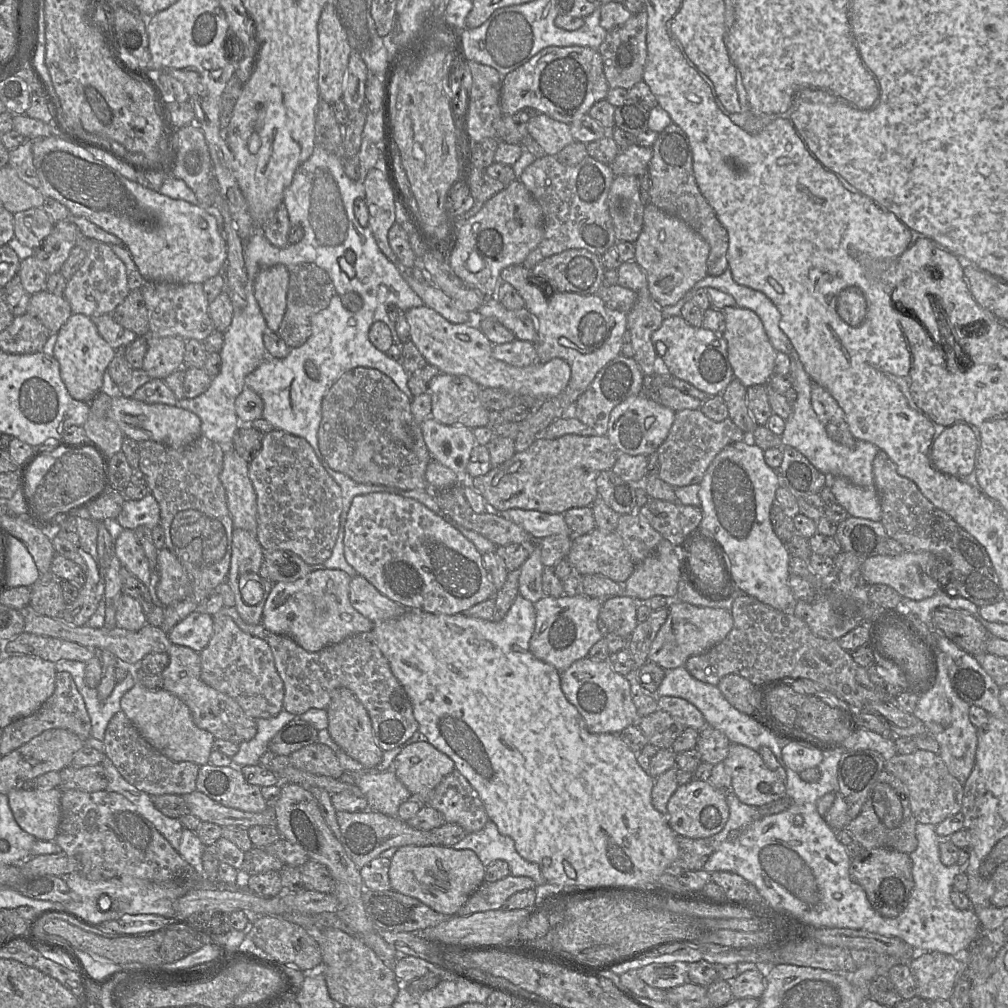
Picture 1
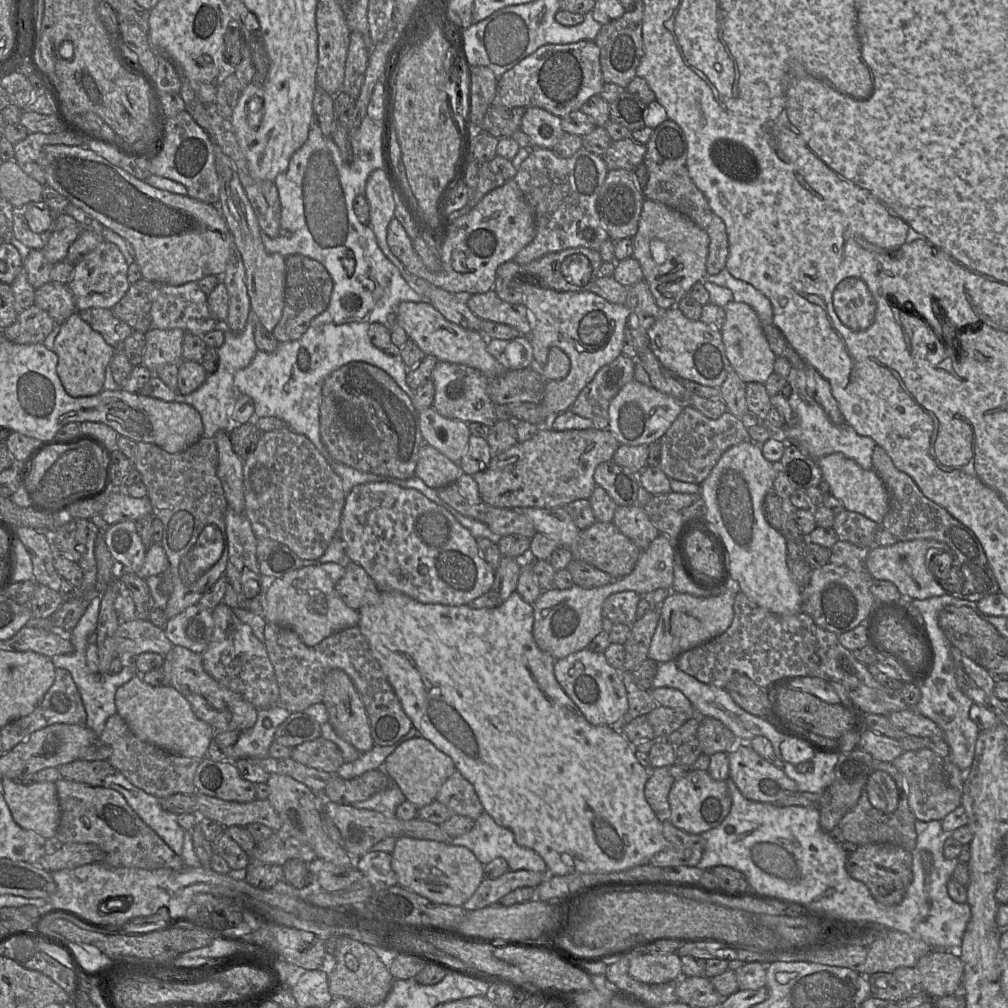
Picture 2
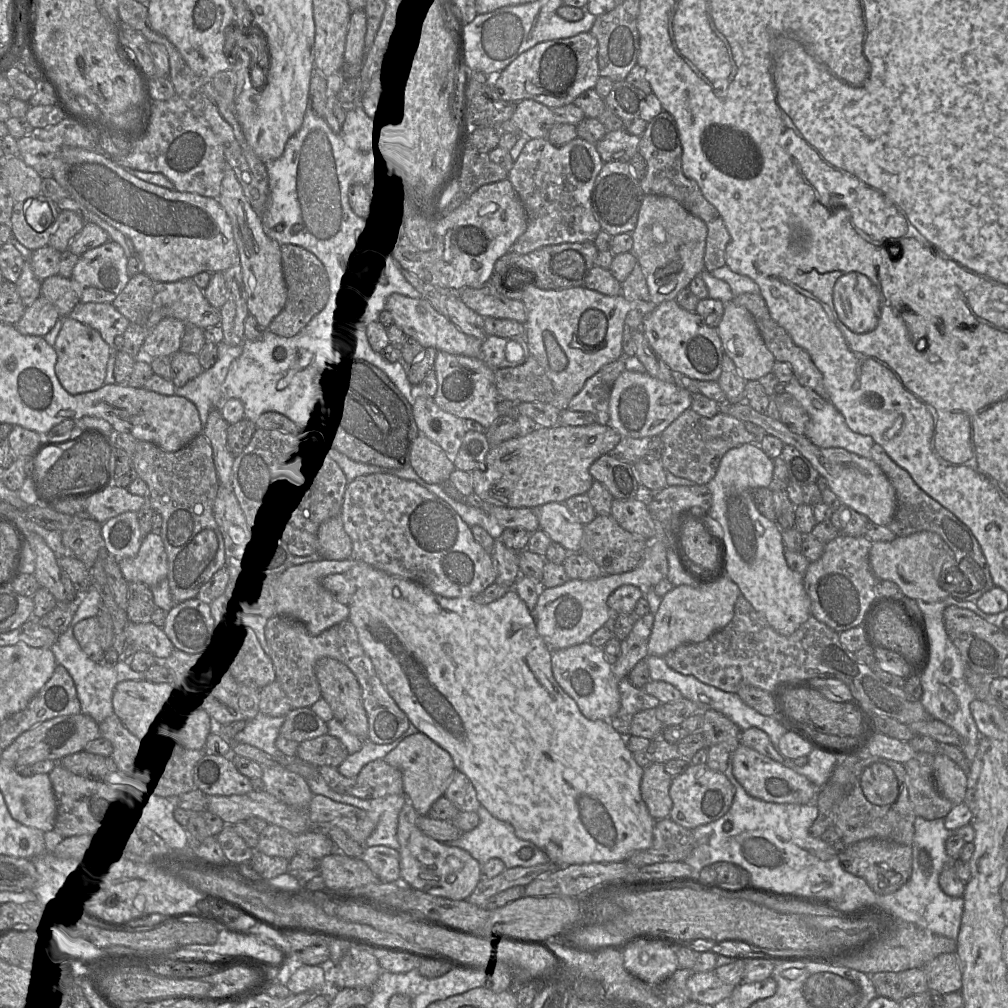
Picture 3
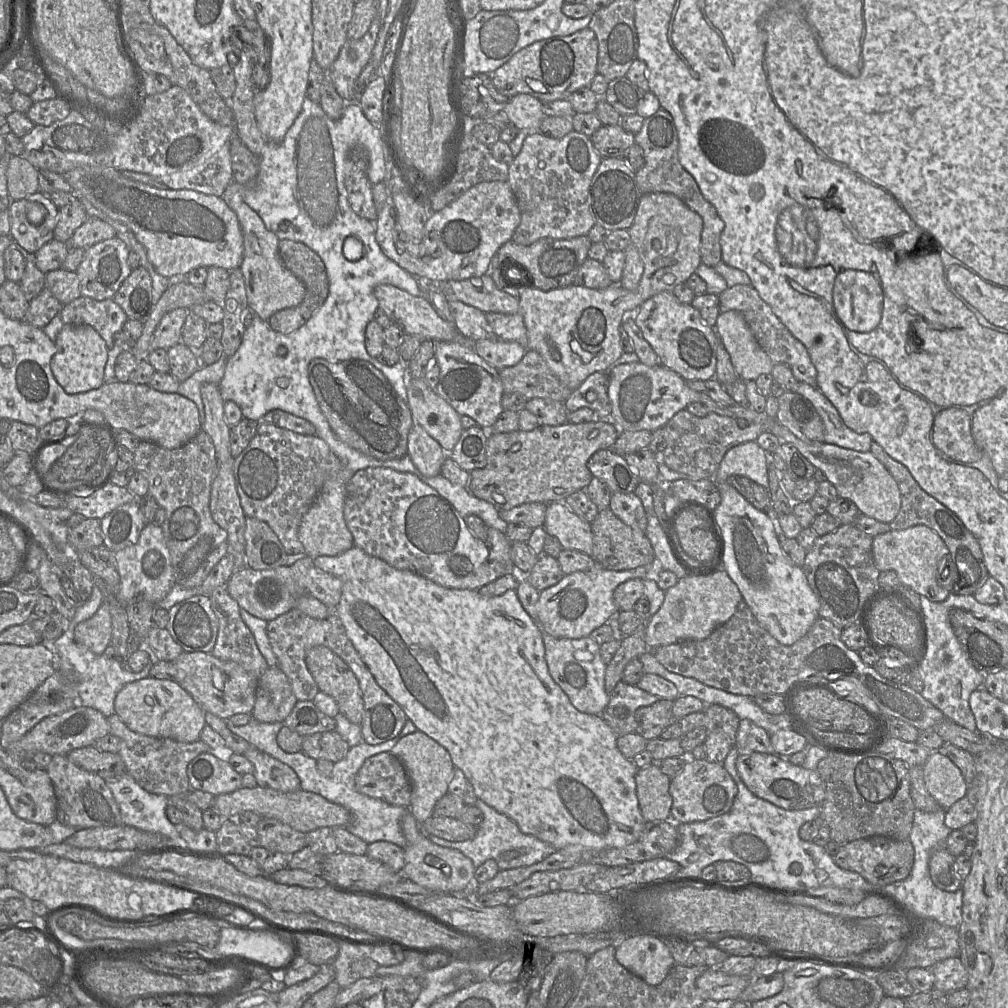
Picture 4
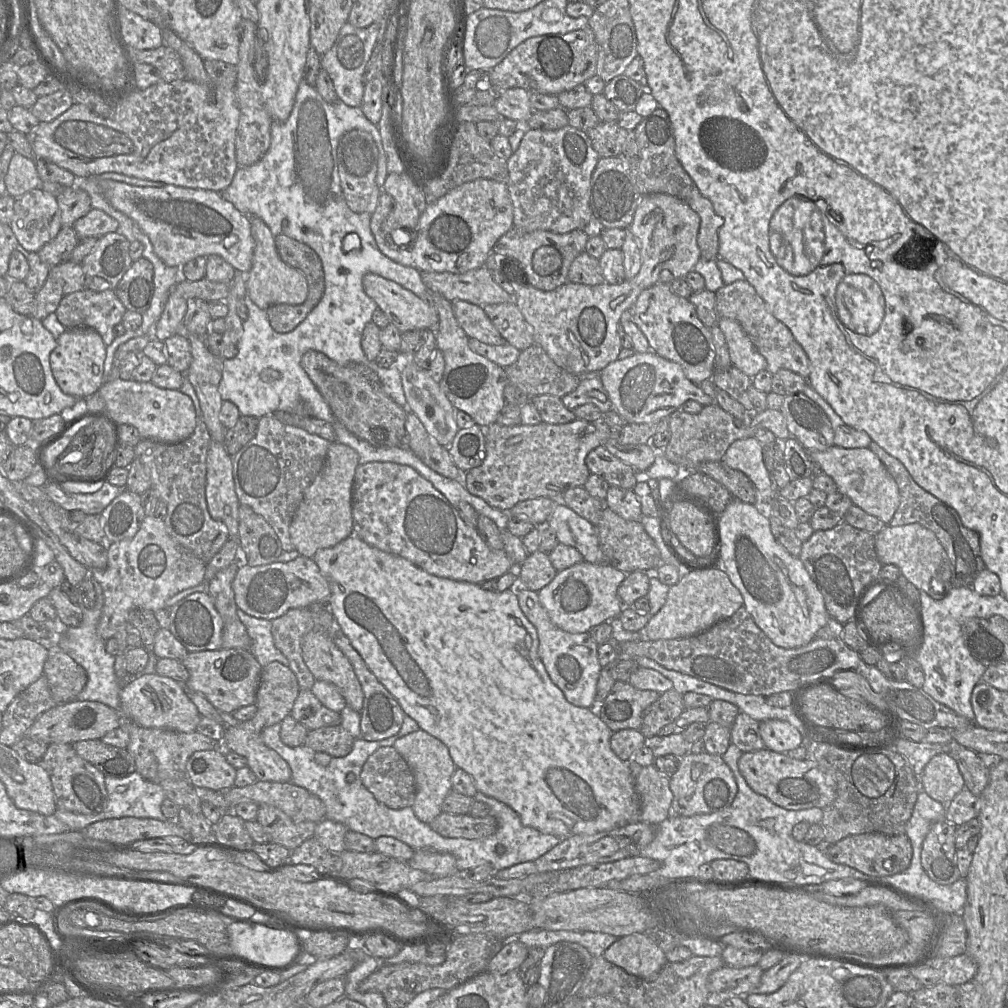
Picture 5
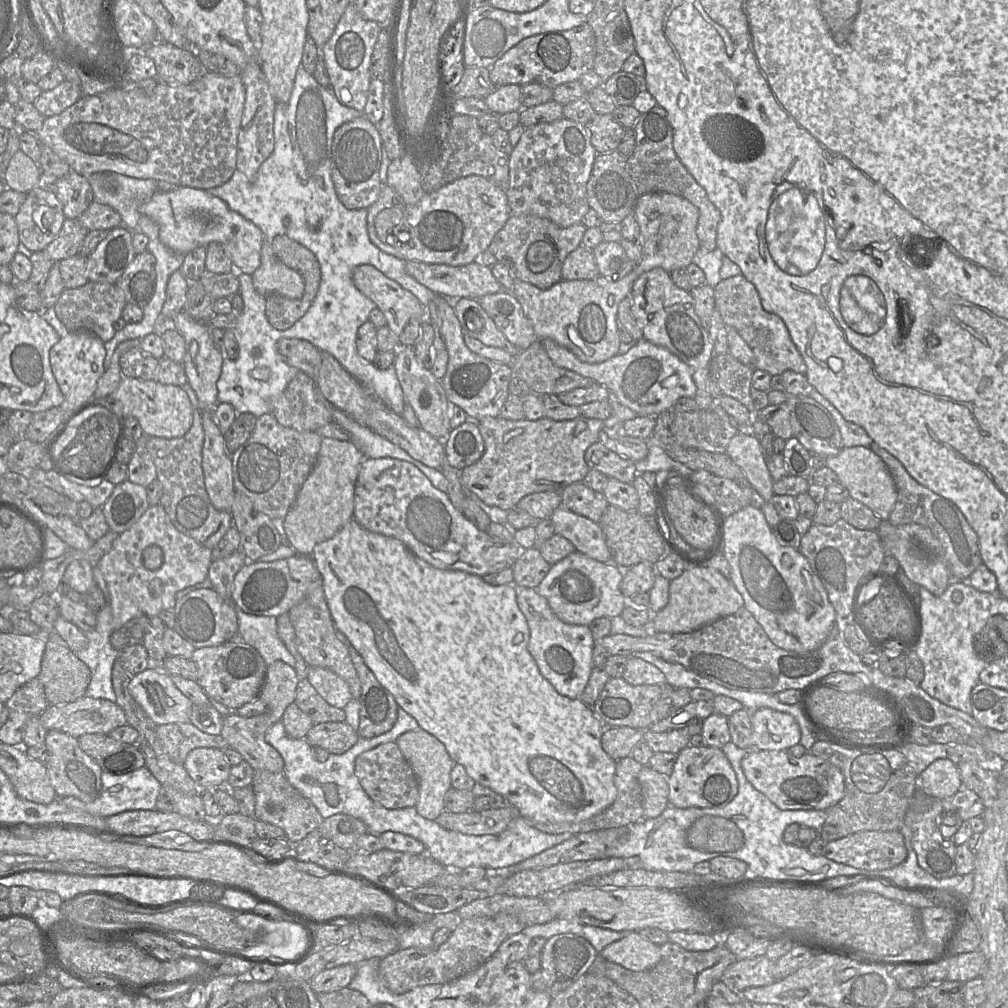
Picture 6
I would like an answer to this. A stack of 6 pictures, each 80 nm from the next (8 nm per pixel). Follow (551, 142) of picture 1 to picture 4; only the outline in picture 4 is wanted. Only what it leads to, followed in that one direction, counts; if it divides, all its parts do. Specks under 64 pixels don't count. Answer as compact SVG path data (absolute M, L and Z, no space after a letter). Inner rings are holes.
M520 93L511 98L503 110L512 124L520 131L539 132L542 119L546 116L542 110L542 102L529 95Z

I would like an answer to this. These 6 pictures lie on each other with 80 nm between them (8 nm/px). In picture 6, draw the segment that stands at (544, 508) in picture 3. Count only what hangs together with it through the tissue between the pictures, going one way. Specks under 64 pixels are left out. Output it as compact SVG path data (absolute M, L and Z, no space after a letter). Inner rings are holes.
M560 506L550 517L555 533L569 540L586 556L603 563L612 562L611 553L598 523Z

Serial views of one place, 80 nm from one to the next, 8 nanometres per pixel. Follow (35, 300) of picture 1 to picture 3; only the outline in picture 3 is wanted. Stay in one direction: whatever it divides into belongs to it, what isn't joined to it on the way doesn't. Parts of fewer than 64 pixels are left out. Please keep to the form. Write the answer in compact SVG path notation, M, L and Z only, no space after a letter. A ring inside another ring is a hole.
M52 275L41 281L41 295L56 307L60 317L69 316L80 302L78 286L73 279L59 275Z

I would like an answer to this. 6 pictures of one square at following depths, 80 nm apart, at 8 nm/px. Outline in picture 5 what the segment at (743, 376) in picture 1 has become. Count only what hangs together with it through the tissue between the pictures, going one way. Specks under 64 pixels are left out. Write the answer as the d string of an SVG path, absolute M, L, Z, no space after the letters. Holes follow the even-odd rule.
M719 317L717 324L725 336L733 366L750 378L761 370L766 370L765 357L755 348L741 325L735 320Z

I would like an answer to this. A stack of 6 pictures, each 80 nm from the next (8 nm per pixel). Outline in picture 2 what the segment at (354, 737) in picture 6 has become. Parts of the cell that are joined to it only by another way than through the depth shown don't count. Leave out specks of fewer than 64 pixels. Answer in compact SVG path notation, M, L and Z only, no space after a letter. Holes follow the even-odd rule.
M321 736L294 747L291 758L303 765L331 774L336 774L345 763L340 748Z

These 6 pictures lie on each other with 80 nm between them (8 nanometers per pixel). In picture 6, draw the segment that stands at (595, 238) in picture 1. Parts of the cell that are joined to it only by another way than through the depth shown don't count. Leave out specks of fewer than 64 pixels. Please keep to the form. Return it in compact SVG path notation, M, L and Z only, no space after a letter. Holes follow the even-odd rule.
M565 117L550 123L525 127L519 142L509 155L509 186L506 191L511 215L535 215L547 218L560 227L582 221L590 209L587 184L598 153L591 144L590 133L581 123Z

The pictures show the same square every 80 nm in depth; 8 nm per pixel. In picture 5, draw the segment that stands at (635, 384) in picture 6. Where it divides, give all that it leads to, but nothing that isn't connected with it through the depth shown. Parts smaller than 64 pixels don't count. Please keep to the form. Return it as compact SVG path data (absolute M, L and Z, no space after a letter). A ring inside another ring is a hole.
M652 350L634 353L630 357L617 359L603 368L598 376L609 395L611 408L627 423L655 425L659 420L680 410L683 403L695 400L703 406L713 404L714 398L707 395L699 385L690 381L682 368Z

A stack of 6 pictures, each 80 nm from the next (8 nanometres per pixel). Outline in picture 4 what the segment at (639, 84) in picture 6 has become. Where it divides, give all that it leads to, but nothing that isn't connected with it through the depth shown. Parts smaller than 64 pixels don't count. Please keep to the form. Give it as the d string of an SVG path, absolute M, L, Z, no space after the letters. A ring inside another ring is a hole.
M626 76L609 81L603 97L620 115L636 114L645 91L632 83Z

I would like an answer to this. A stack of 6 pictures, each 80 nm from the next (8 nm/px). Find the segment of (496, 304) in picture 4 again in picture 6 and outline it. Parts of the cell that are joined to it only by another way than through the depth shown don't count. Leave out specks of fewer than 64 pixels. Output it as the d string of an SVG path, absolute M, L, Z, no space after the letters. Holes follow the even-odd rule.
M408 260L405 262L405 270L437 296L449 300L479 299L488 294L506 291L493 276L491 268L475 262L450 266Z

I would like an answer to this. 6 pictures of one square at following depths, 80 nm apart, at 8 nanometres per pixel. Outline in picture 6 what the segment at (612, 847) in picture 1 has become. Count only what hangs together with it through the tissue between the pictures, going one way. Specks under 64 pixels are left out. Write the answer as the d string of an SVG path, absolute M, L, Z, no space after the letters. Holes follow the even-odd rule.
M354 519L332 538L317 544L311 558L321 574L325 599L336 628L348 638L379 683L393 695L398 706L415 718L420 728L442 742L454 763L462 765L475 783L505 797L526 821L577 823L601 813L615 801L616 761L609 757L601 746L602 721L594 714L592 708L580 699L570 699L557 693L540 673L528 650L530 631L517 604L515 584L493 586L478 575L435 568L413 554L401 541L368 531Z

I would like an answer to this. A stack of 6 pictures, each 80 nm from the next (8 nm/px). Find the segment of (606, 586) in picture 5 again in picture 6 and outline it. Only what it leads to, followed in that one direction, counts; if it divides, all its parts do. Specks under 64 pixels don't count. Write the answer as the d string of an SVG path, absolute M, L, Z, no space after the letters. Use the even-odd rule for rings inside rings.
M575 551L552 565L537 592L547 599L554 614L563 622L587 625L601 617L619 616L628 603L620 590L624 570L613 562L603 563Z

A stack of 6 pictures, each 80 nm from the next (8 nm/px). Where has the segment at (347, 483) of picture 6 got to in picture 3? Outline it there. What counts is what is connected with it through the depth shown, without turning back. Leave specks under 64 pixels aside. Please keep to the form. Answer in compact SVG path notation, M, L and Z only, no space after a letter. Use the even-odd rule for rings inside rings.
M337 515L320 526L316 553L326 560L352 558L353 543L344 529L342 515Z

